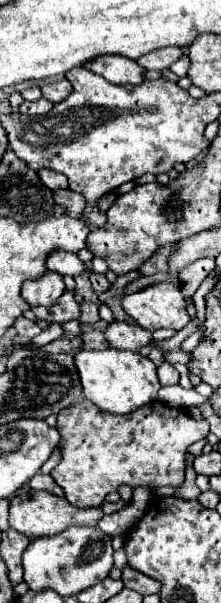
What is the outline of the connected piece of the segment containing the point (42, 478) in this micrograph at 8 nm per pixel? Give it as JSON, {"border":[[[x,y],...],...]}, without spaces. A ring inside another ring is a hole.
{"border":[[[36,473],[30,481],[28,481],[30,489],[34,491],[48,491],[48,493],[54,493],[58,497],[62,497],[62,489],[56,485],[56,481],[50,477],[50,475],[44,475],[44,473]]]}

